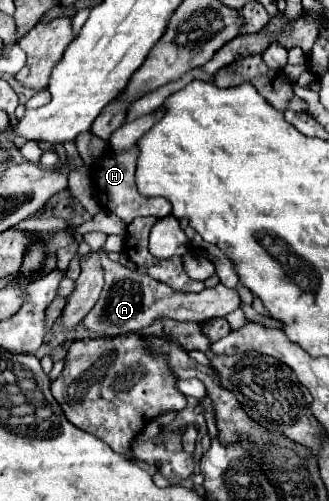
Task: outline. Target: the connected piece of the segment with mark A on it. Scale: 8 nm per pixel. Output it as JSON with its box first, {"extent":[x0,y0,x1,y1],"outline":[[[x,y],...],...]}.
{"extent":[83,247,241,337],"outline":[[[103,247],[99,249],[99,259],[105,273],[105,287],[95,307],[83,319],[83,327],[89,337],[117,337],[127,333],[139,333],[145,327],[153,325],[157,319],[203,323],[213,317],[225,317],[241,305],[237,291],[227,289],[221,283],[215,289],[203,289],[203,293],[179,293],[149,275],[141,275],[133,269],[123,267],[121,263],[113,263]]]}

